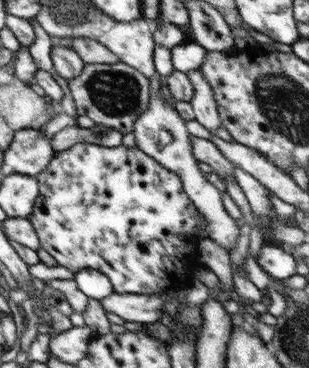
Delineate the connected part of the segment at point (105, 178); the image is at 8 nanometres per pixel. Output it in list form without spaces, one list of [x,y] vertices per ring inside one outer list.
[[[75,144],[55,154],[45,170],[35,177],[39,192],[27,219],[36,230],[40,246],[59,266],[69,268],[73,274],[83,269],[98,270],[109,278],[115,293],[153,295],[159,288],[171,284],[171,274],[175,268],[181,268],[187,258],[193,258],[196,265],[198,243],[208,237],[208,220],[189,198],[179,175],[137,146],[107,148]]]

